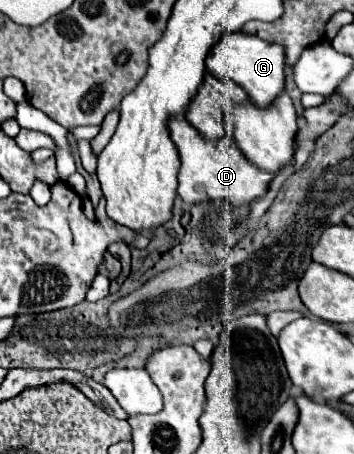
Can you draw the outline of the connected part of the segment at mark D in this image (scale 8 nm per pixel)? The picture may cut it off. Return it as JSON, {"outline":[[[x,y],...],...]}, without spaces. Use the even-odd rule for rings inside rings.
{"outline":[[[184,118],[170,120],[168,128],[182,160],[178,172],[178,194],[186,204],[194,206],[210,200],[224,200],[232,206],[244,206],[256,202],[268,192],[274,176],[262,172],[260,168],[254,168],[254,164],[250,164],[242,156],[242,152],[238,152],[238,146],[232,136],[226,136],[220,142],[204,140]]]}

